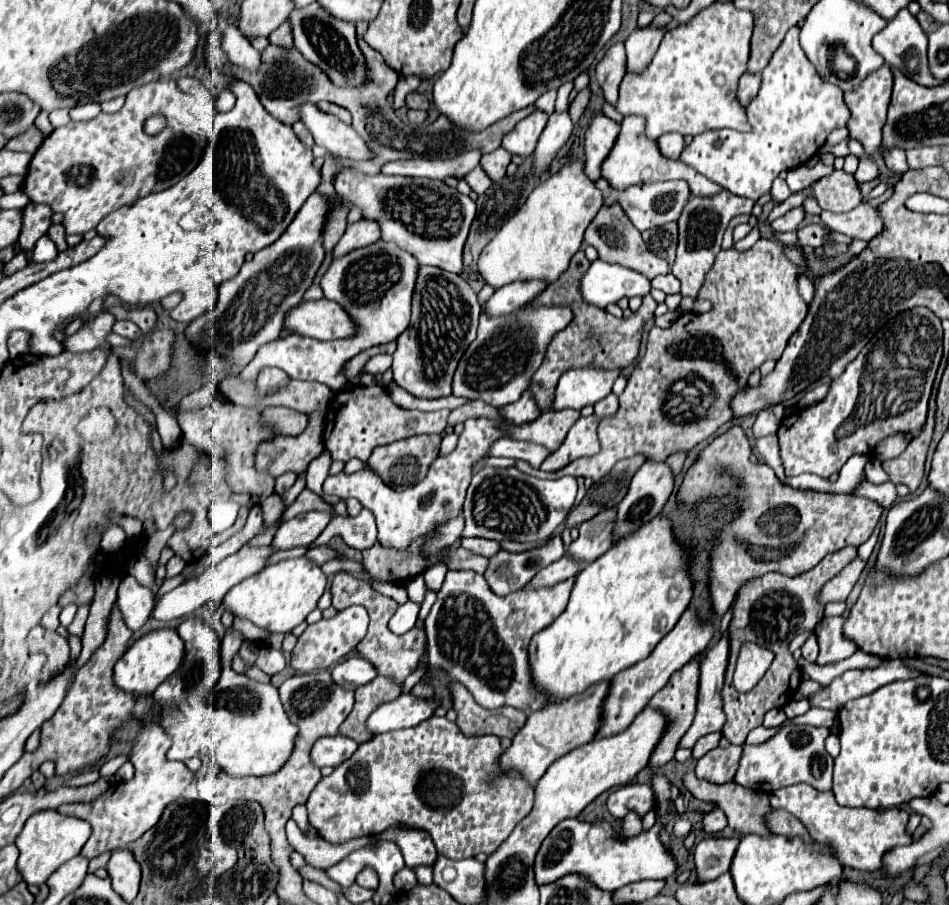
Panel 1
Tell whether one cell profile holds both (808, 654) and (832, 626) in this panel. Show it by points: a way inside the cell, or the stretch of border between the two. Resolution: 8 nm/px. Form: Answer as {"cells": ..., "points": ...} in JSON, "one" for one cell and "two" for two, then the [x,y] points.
{"cells":"two","points":[[814,630],[817,634],[819,644],[819,654],[815,663]]}

